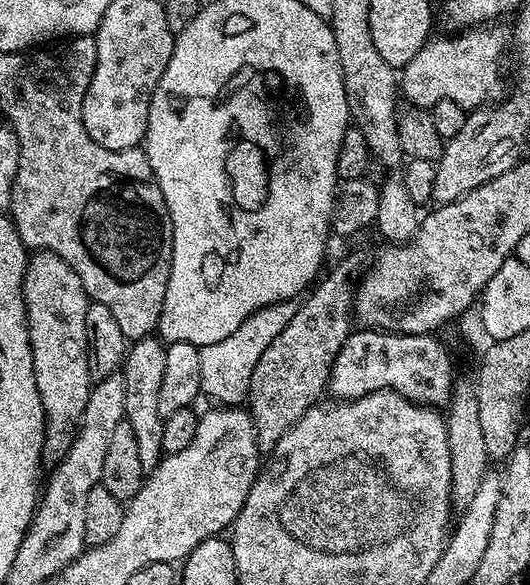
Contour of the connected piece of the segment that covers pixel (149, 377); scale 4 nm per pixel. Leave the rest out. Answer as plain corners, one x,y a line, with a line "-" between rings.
157,335
146,336
129,345
126,359
122,361
121,374
126,380
124,390
125,423
132,426
136,434
136,447
140,453
143,470
153,470
162,461
162,421
160,414
160,381
164,378
164,354
166,344

